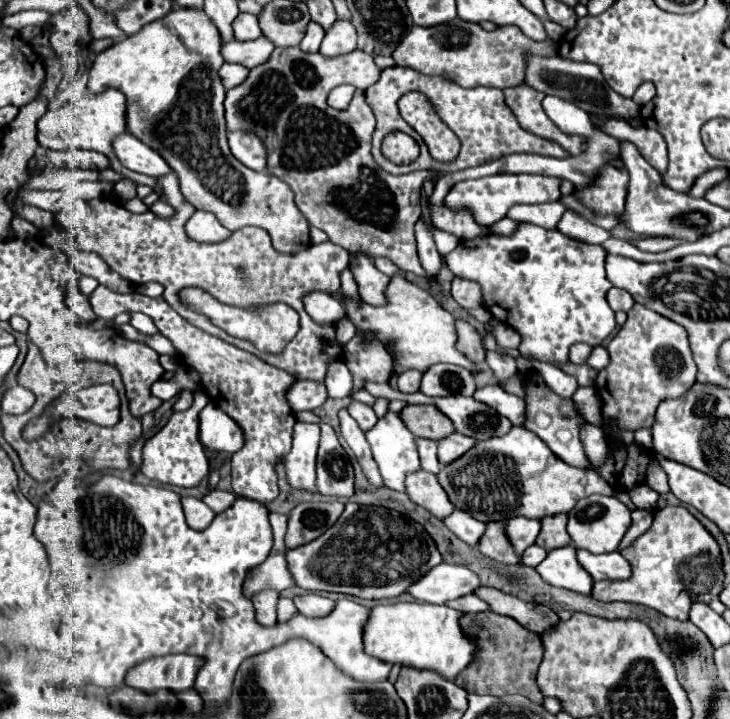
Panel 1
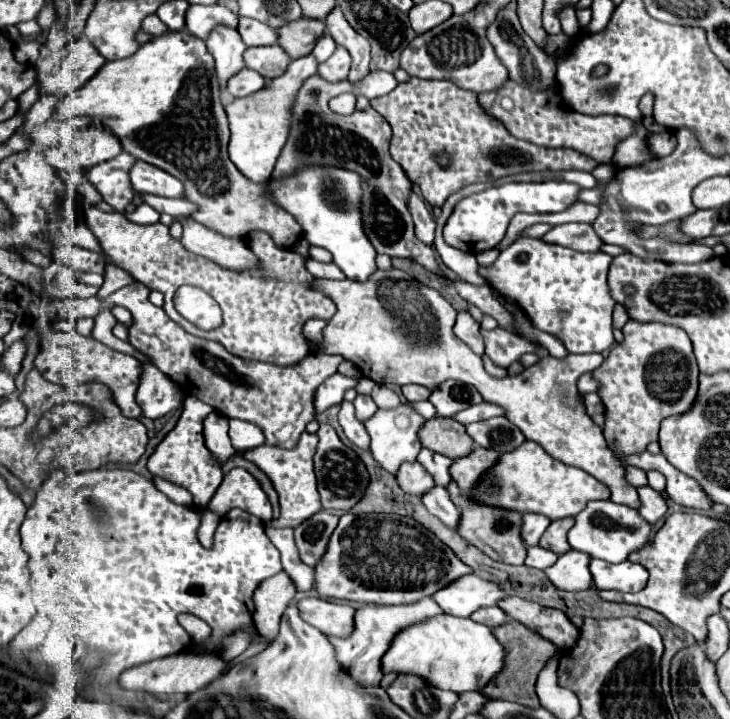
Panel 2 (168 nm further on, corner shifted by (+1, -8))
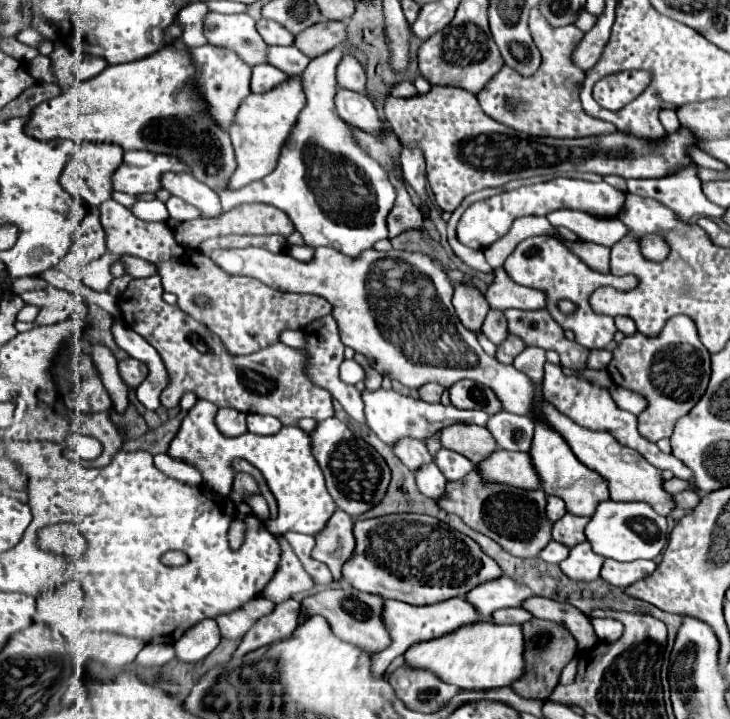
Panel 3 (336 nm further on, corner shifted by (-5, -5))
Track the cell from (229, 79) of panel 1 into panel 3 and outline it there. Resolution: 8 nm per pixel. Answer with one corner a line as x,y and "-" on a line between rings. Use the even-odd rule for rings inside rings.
268,63
256,65
252,71
250,89
252,89
252,93
264,93
264,91
270,91
272,87
276,87
278,83
282,83
284,79
288,79
288,75
276,67
272,67

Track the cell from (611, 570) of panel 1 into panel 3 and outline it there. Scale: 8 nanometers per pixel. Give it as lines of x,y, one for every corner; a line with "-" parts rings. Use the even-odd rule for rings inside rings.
606,559
604,565
602,565
600,577
604,581
608,581
610,585
628,587
628,585
652,575
654,569
656,569
654,561
638,559
638,561
630,561
630,563
618,563
614,559

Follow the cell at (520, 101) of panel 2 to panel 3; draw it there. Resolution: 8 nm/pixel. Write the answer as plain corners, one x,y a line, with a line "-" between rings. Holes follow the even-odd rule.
538,7
530,13
530,31
536,47
542,53
542,65
532,77
522,77
514,69
504,67
476,97
486,115
496,119
502,125
508,125
516,131
528,135
544,135
544,137
592,137
614,133
614,125
602,119
590,117
584,113
580,105
580,87
584,81
584,71
572,65
570,53
574,45
582,39
582,31
574,25
568,27
552,27
544,21
544,15

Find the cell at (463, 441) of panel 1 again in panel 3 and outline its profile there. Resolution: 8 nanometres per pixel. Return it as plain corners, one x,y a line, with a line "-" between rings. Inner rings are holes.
496,451
490,453
480,465
476,467
484,483
500,483
500,485
512,485
518,489
538,489
540,481
534,473
534,467
530,463
528,453
508,453
508,451

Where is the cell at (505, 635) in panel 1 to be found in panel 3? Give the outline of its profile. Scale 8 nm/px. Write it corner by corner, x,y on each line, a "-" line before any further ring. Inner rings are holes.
530,619
526,623
522,623
522,633
524,633
524,643
526,643
526,667
520,679
516,679
510,687
514,689
514,693
528,697
528,699
542,699
546,701
554,687
558,685
558,677
562,673
562,669
574,659
576,655
576,641
574,637
558,623
552,621
544,621
544,619

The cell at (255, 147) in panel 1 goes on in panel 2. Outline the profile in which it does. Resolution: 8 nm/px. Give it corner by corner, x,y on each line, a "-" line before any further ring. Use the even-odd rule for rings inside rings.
302,56
298,60
290,62
290,68
268,82
266,88
260,92
254,92
244,98
236,98
232,104
226,106
228,122
230,122
230,144
228,154
234,166
252,182
264,184
270,180
270,174
274,170
274,164
280,156
280,150
284,148
288,136
290,136
290,120
292,120
292,106
296,100
298,90
302,84
316,74
314,56

